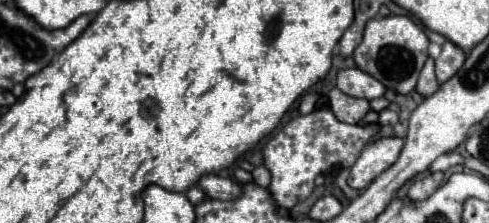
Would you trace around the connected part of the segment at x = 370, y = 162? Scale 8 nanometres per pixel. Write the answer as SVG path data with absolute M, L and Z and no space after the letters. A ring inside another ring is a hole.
M385 137L375 143L369 143L361 151L355 165L351 167L349 187L363 191L375 177L379 177L385 169L389 169L397 161L401 147L403 147L403 139L399 137Z

